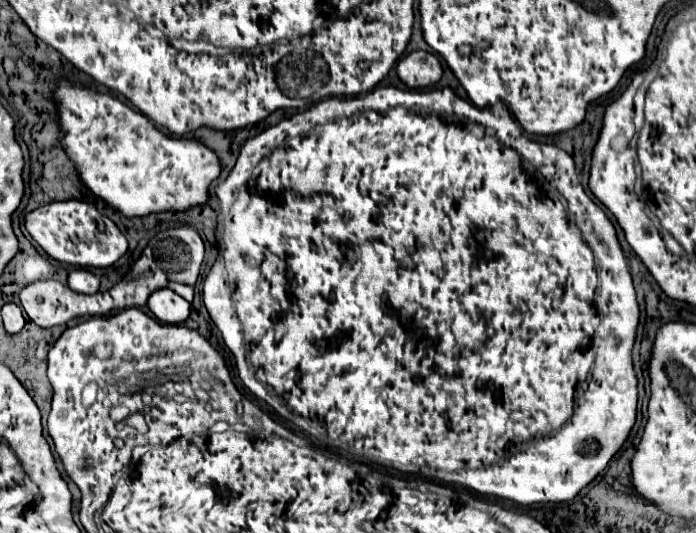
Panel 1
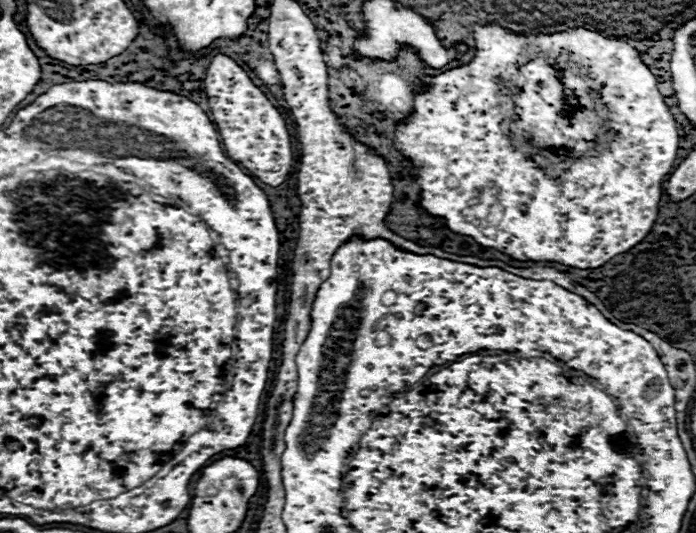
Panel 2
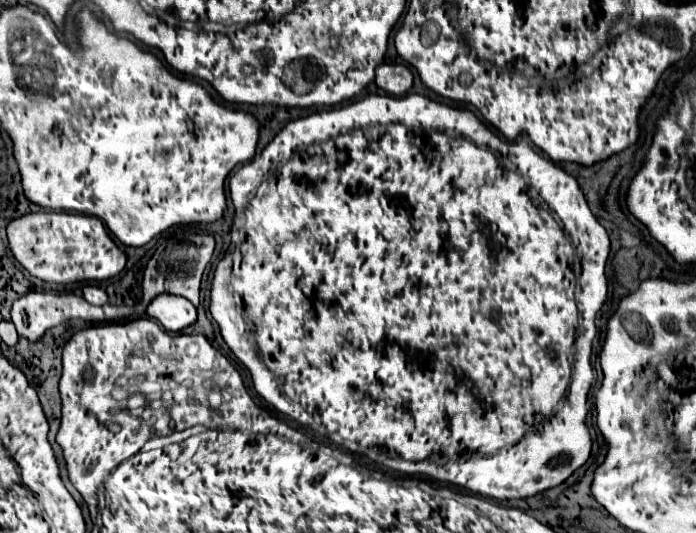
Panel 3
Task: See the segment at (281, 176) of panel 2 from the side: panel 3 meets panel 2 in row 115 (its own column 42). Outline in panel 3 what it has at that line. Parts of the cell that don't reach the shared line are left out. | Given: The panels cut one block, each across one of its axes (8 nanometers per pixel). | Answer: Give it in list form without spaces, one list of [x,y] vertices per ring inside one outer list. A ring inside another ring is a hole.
[[[32,212],[8,224],[8,244],[16,260],[36,278],[54,284],[106,280],[122,272],[126,254],[110,238],[108,230],[96,216],[72,212]]]

